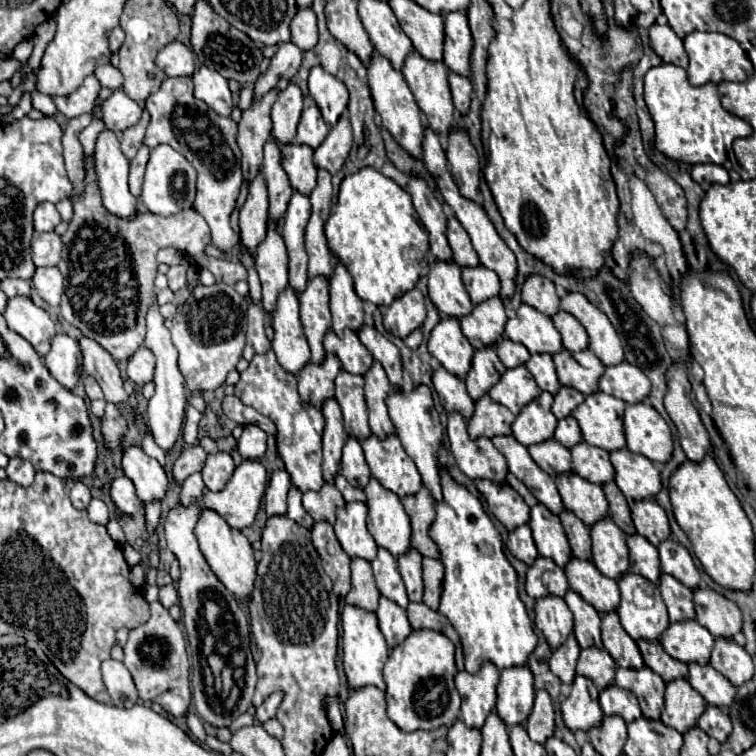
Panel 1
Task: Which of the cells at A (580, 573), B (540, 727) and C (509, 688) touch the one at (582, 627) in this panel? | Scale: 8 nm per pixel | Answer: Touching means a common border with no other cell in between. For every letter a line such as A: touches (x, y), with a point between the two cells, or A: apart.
A: touches (585, 600)
B: apart
C: apart

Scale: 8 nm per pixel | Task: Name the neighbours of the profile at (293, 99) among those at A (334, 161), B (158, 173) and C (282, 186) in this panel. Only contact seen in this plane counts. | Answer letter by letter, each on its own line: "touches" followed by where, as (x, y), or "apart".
A: apart
B: apart
C: touches (276, 140)

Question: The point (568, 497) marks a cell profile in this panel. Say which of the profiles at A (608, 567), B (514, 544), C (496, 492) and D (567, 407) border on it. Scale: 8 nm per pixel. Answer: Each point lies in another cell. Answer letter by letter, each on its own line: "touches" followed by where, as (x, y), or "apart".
A: touches (598, 519)
B: apart
C: apart
D: apart

